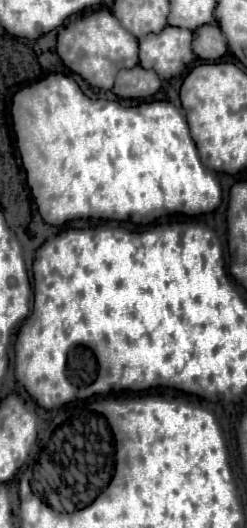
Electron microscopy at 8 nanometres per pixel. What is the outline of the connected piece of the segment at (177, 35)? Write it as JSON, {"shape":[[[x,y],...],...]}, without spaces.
{"shape":[[[166,25],[160,33],[140,39],[140,65],[154,69],[160,79],[172,79],[194,59],[190,43],[192,31]]]}

